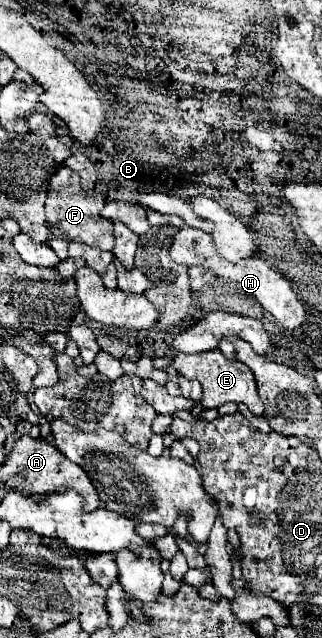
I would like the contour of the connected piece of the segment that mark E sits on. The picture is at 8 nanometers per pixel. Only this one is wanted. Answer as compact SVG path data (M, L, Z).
M212 350L212 352L198 352L198 354L176 354L172 360L172 366L184 376L184 378L196 378L202 384L202 406L204 408L218 408L226 402L242 402L248 406L248 410L254 416L262 416L264 412L264 404L260 400L258 388L256 388L256 380L252 370L238 362L238 360L228 360L220 350Z

